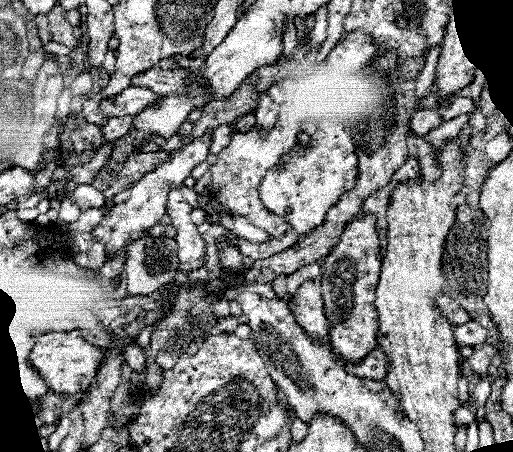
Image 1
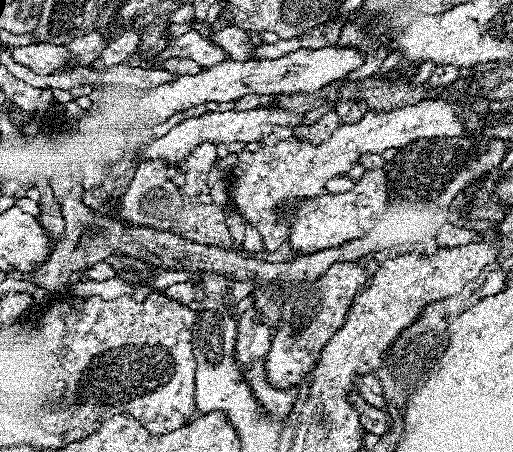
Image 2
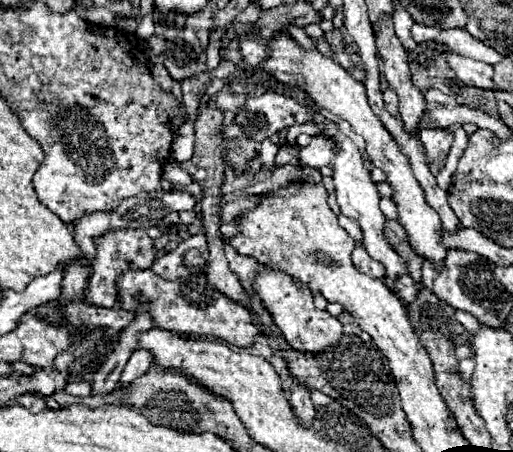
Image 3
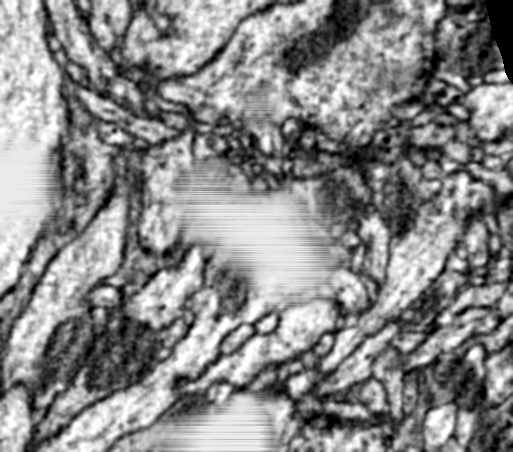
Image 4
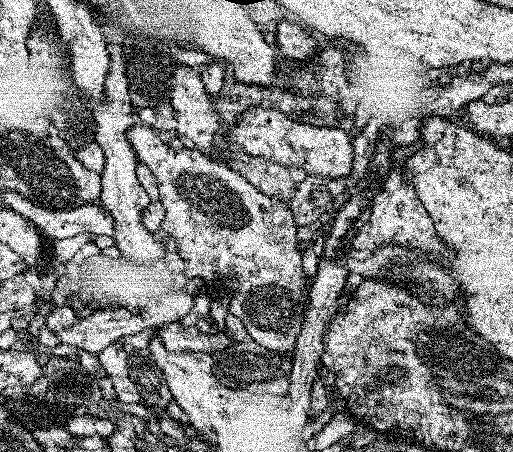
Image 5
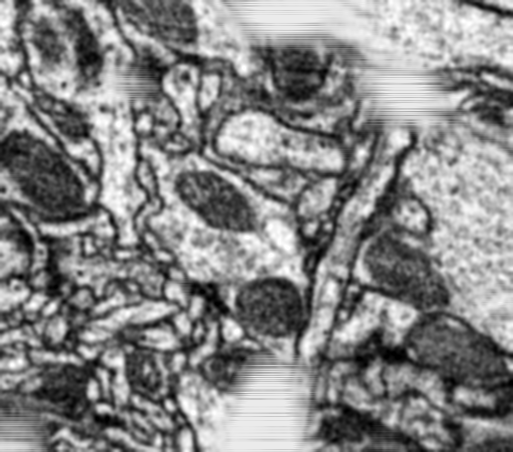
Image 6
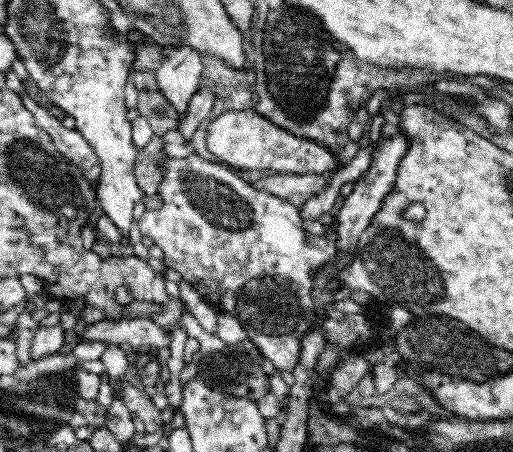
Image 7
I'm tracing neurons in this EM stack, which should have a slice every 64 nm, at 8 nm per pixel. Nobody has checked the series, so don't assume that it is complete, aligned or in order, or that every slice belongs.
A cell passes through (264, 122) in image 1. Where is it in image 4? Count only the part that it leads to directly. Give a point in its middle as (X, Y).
(234, 340)

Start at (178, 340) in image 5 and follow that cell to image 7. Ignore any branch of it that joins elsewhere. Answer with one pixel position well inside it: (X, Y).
(137, 333)

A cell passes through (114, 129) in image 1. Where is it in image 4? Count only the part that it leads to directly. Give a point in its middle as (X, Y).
(404, 341)

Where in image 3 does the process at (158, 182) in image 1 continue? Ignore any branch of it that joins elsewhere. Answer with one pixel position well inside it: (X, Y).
(358, 198)

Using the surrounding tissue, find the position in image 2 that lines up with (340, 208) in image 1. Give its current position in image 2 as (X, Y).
(337, 254)

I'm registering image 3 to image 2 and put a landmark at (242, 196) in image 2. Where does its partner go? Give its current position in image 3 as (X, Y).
(281, 204)

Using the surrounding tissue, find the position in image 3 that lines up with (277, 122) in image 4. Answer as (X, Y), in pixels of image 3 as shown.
(157, 191)

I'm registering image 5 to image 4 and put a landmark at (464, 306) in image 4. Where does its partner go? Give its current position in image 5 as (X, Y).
(140, 415)

